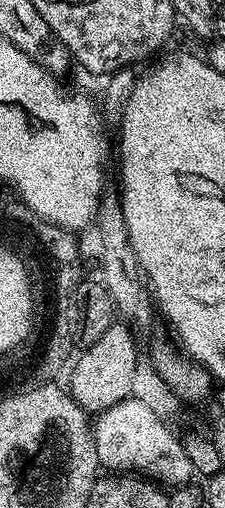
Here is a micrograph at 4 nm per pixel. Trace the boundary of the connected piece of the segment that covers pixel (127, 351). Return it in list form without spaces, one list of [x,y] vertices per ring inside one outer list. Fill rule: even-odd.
[[[113,324],[77,357],[70,371],[72,399],[89,415],[97,416],[112,405],[133,397],[136,386],[136,338],[127,325]]]

